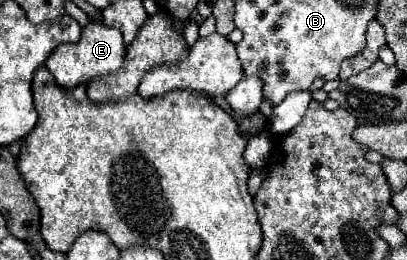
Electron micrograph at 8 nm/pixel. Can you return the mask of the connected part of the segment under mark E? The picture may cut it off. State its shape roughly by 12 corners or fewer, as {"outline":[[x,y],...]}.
{"outline":[[90,20],[74,44],[46,60],[72,88],[120,68],[122,32]]}

